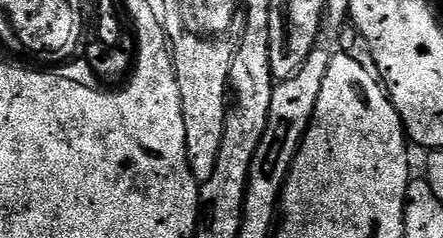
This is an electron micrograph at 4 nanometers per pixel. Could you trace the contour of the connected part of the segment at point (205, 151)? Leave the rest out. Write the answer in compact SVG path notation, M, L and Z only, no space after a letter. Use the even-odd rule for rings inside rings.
M178 17L172 18L170 25L168 21L168 33L170 58L174 60L176 83L180 87L186 158L190 174L201 183L212 179L212 171L216 171L216 155L220 155L220 143L226 130L230 64L235 49L226 49L226 39L203 39L197 32L189 33Z

